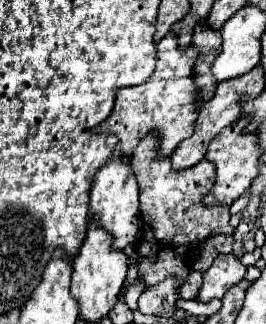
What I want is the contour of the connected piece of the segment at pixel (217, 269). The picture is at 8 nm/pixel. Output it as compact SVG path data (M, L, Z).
M222 254L214 264L204 272L204 284L200 288L198 300L210 302L222 298L228 288L236 286L246 276L246 266L234 254Z

